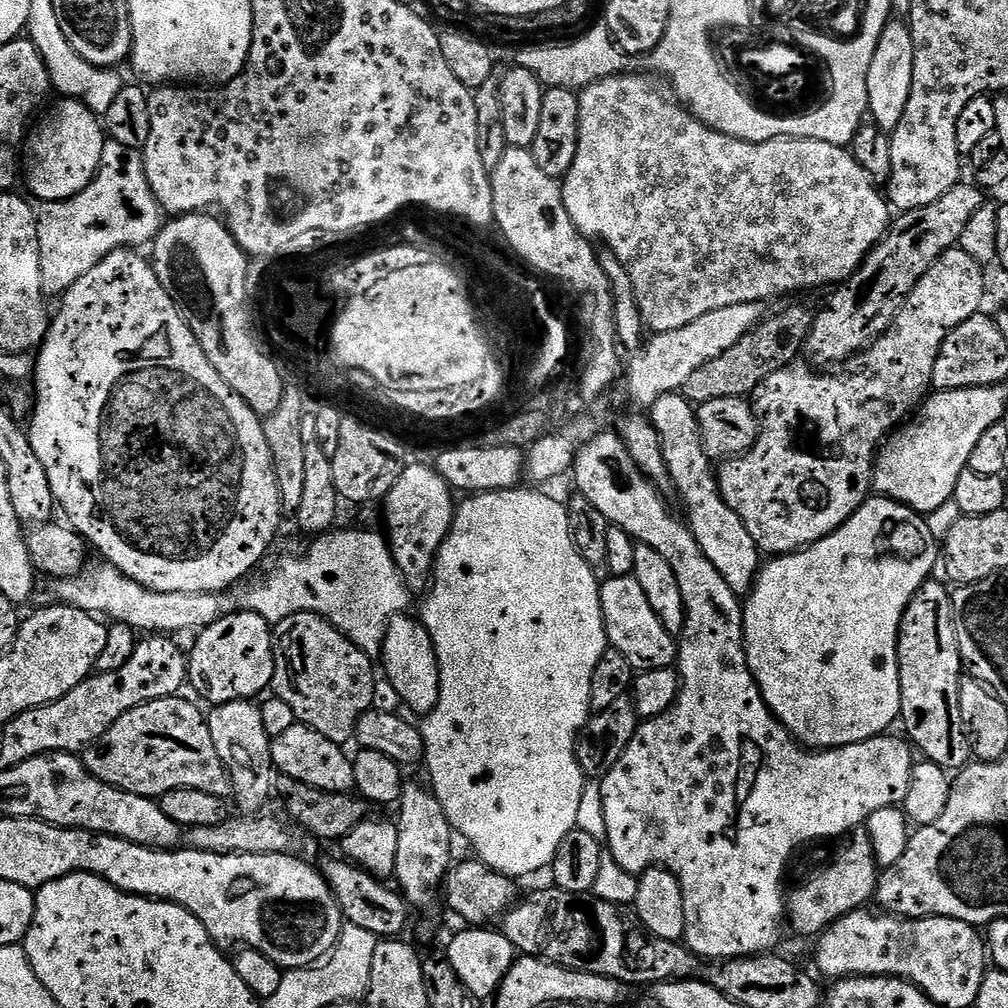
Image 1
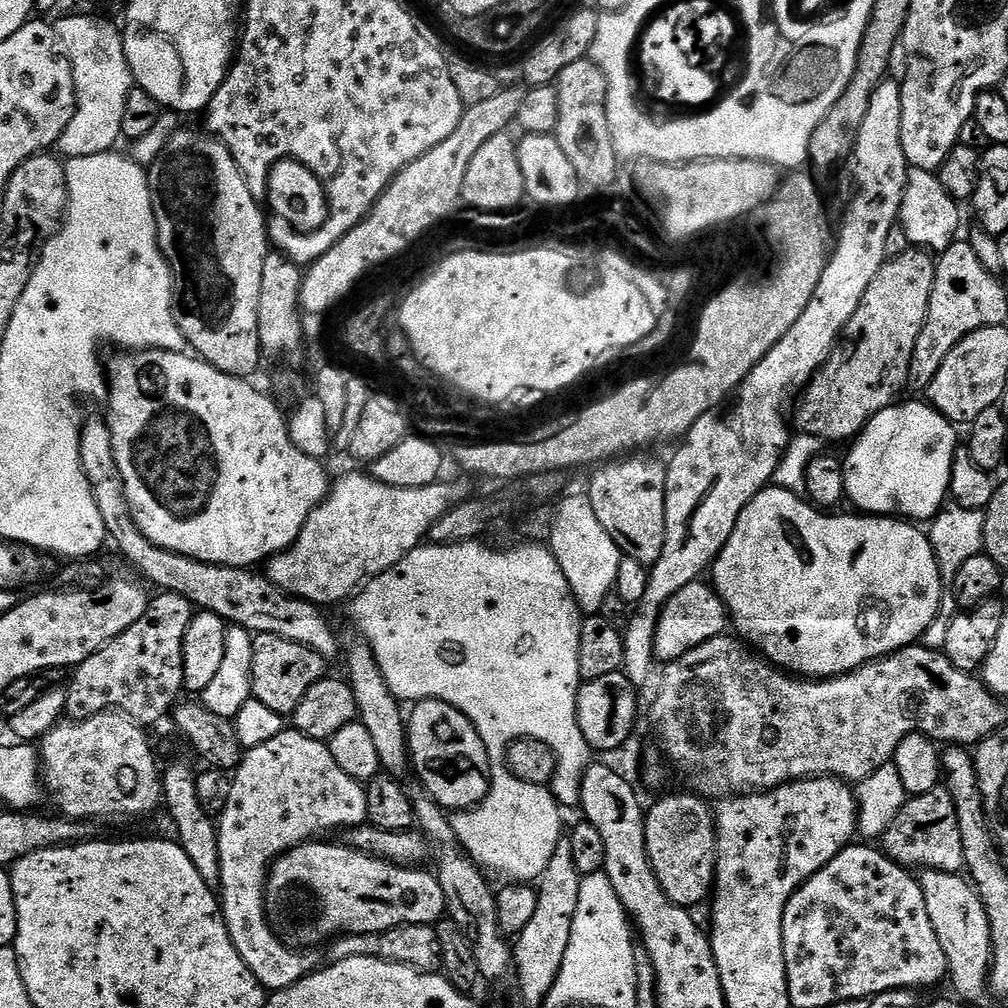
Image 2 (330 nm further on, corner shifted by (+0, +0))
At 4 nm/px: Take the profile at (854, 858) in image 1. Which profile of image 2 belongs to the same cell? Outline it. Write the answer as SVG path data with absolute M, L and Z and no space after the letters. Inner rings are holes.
M938 786L921 796L913 796L902 806L898 818L890 822L890 826L882 837L882 851L896 864L903 864L909 870L933 868L943 872L957 874L965 871L964 851L962 850L962 830L958 830L958 810L954 806L954 798L950 798L947 787Z

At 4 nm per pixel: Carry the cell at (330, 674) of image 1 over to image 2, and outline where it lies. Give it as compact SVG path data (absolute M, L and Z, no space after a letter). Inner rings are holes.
M261 632L253 635L254 662L252 663L252 694L255 700L270 706L280 716L291 717L292 711L306 698L306 690L314 686L314 682L325 679L326 661L322 654L302 646L298 642L290 642L278 638L278 634Z

